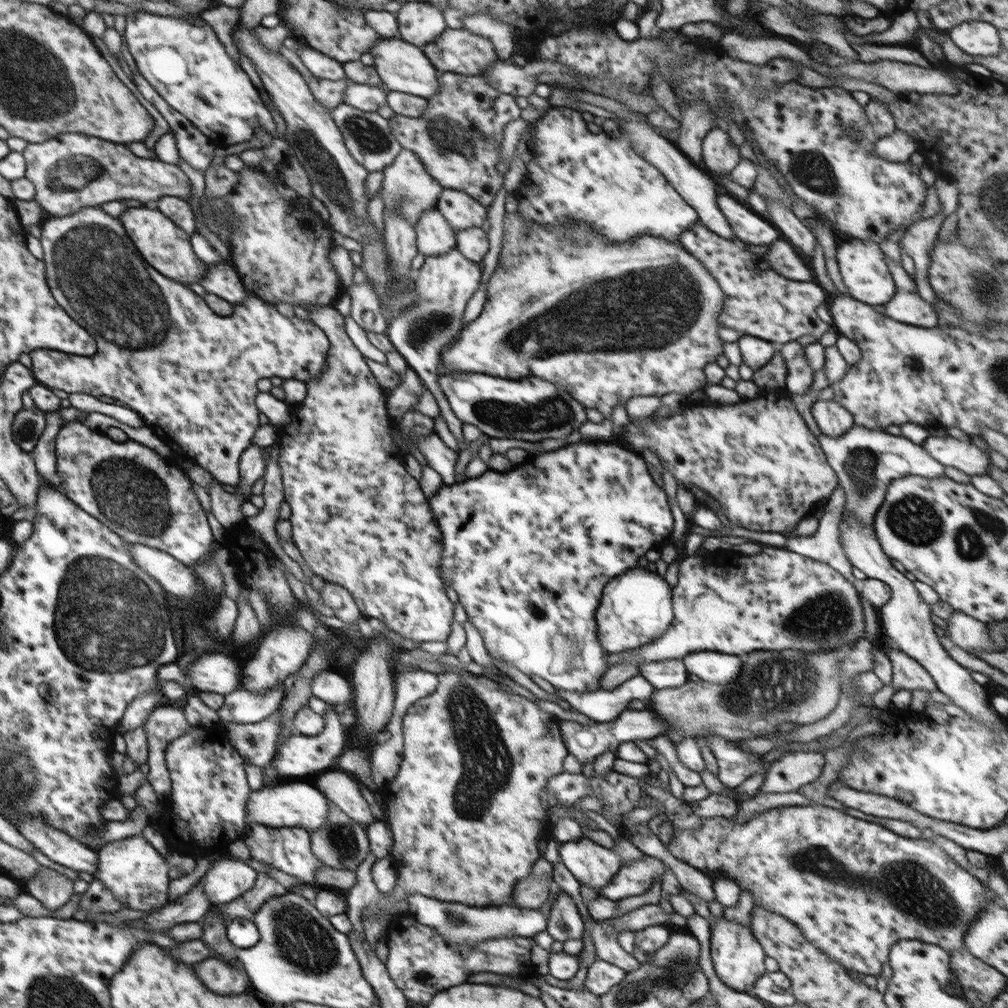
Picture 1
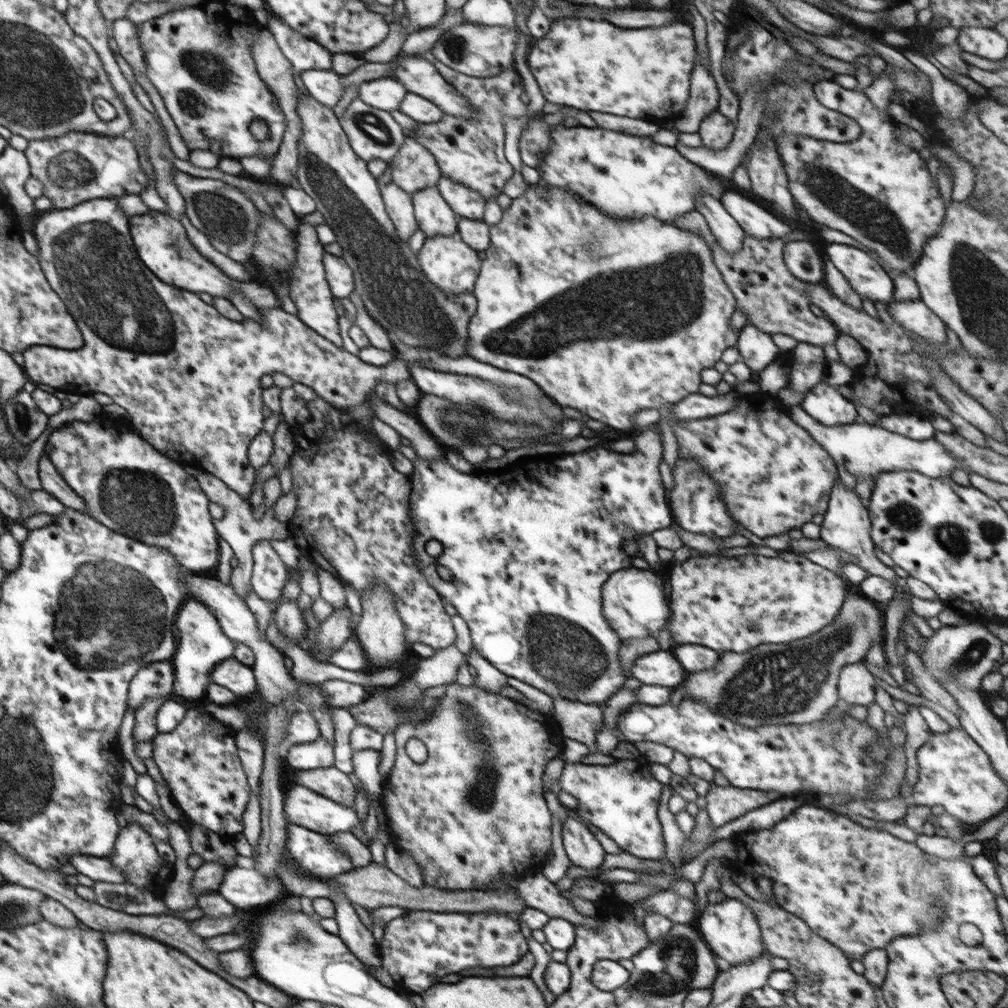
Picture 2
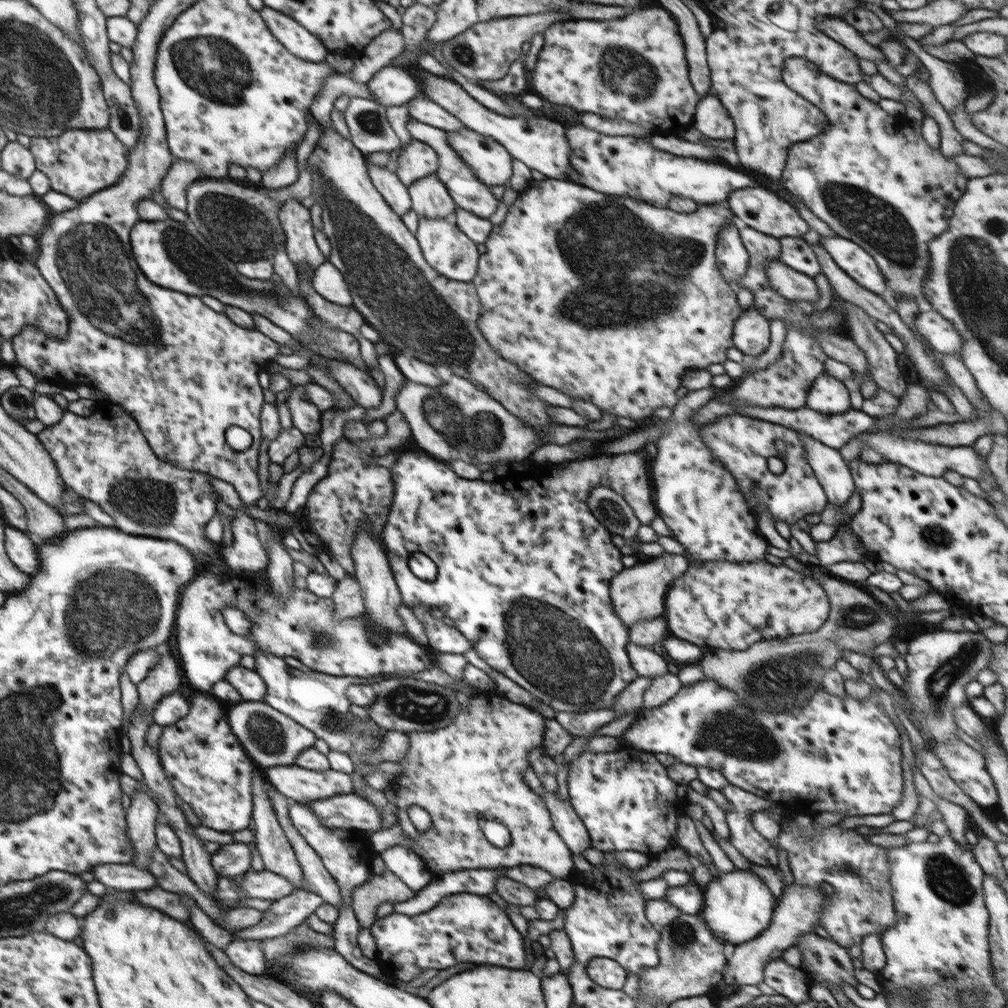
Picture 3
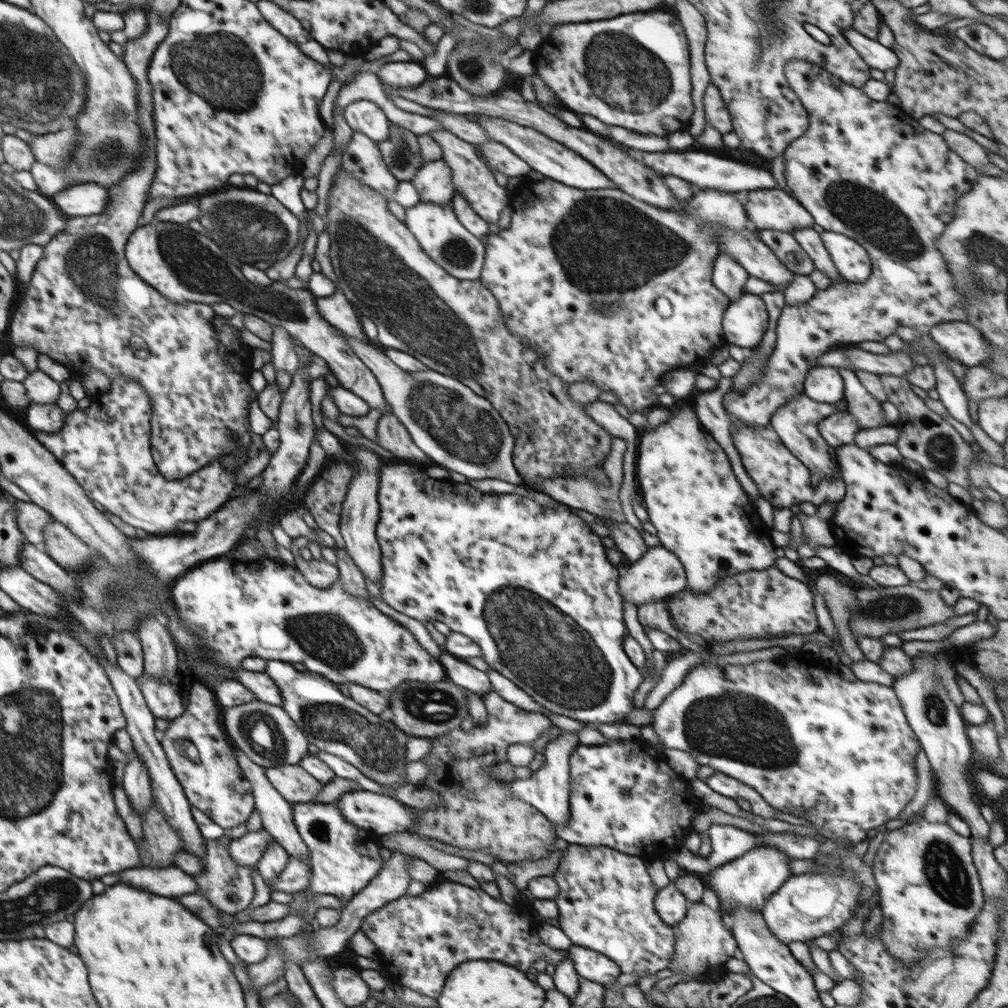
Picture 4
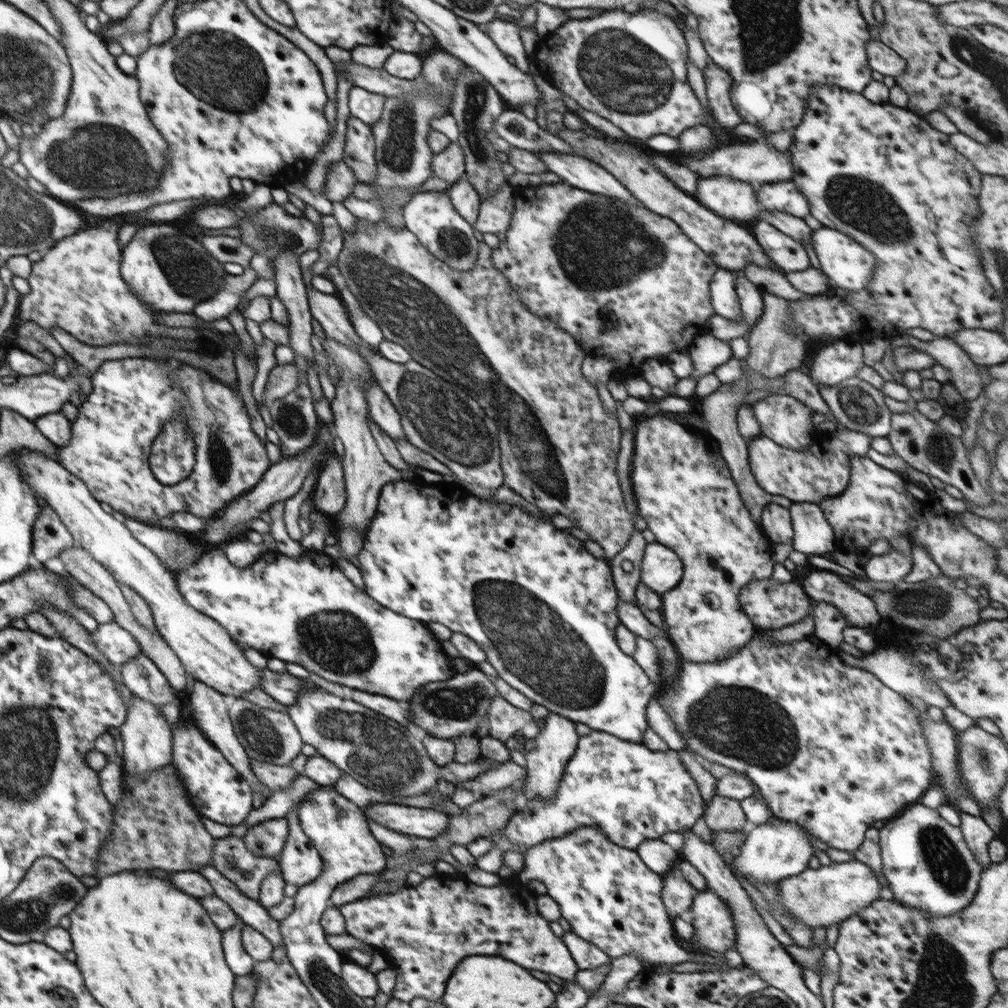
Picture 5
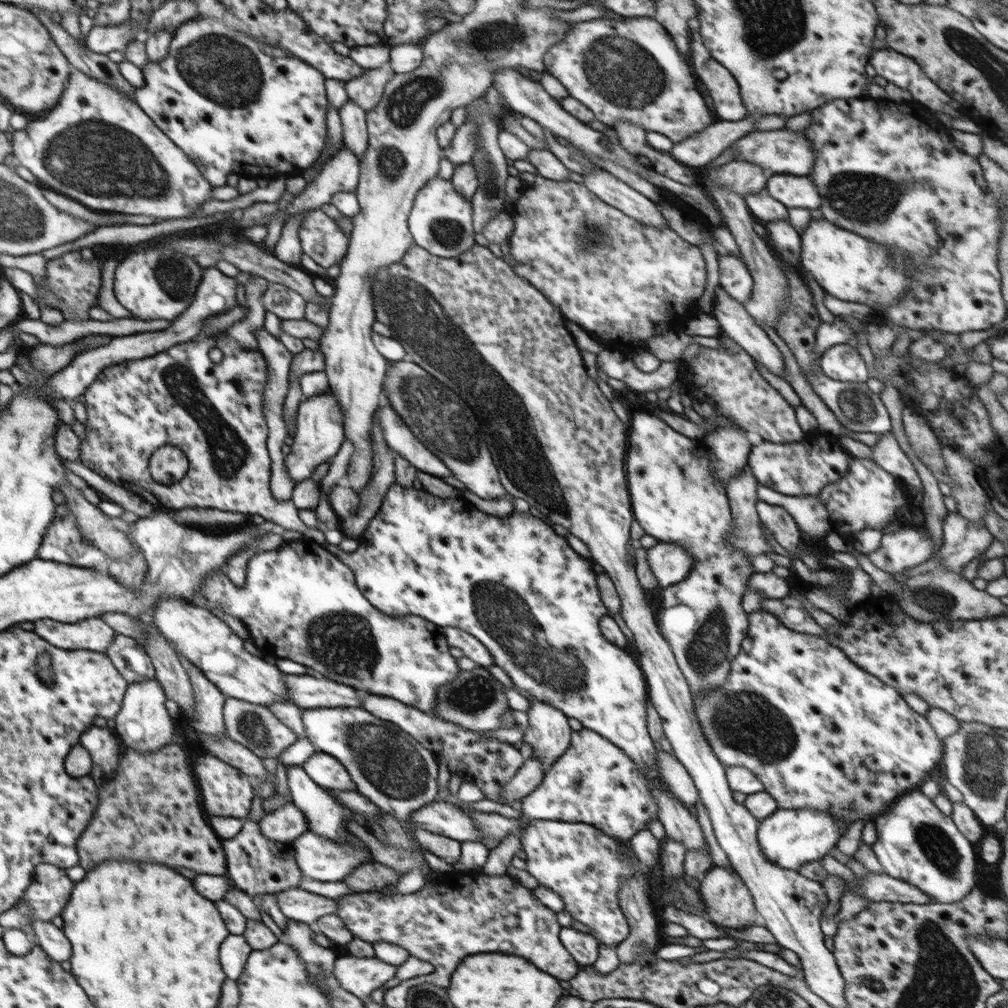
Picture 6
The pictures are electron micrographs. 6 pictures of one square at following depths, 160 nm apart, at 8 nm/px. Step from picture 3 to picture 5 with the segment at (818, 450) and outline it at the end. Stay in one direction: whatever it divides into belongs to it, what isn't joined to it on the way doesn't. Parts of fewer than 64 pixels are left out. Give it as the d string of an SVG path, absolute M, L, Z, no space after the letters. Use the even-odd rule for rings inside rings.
M780 394L769 395L753 404L753 413L760 423L761 435L771 438L776 444L800 451L818 447L812 440L813 430L816 428L812 422L812 415L815 412L796 397Z

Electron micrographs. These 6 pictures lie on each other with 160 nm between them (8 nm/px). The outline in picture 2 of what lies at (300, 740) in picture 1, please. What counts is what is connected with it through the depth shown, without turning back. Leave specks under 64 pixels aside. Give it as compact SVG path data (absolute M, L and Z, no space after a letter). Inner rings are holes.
M320 736L314 742L292 745L287 752L285 765L300 771L334 767L334 743Z

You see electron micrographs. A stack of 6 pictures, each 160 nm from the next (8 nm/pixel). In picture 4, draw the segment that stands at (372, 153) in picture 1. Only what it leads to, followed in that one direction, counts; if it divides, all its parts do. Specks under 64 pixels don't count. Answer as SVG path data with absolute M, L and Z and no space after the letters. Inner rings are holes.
M371 100L351 102L343 112L353 132L361 132L378 144L388 139L390 121L386 113Z

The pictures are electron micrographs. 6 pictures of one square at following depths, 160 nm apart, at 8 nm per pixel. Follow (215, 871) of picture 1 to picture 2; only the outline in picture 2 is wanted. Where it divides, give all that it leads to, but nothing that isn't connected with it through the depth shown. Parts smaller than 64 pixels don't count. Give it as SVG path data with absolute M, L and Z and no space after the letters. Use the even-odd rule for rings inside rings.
M230 867L219 886L219 893L238 910L267 906L284 897L278 876L264 876L255 868Z

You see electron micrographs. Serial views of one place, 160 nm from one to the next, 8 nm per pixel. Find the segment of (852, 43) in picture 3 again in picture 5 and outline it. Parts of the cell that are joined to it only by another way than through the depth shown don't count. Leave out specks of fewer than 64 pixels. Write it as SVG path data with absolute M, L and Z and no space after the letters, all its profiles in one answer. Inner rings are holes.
M868 40L866 53L869 66L884 77L890 76L895 79L902 76L902 72L906 70L906 61L879 40Z

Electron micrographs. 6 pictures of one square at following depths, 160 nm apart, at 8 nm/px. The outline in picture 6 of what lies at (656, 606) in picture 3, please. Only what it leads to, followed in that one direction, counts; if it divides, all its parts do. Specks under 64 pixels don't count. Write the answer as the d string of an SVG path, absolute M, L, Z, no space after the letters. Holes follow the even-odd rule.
M659 543L655 548L648 549L647 556L651 573L656 577L657 584L663 587L676 585L684 580L692 570L692 564L694 564L692 555L674 543Z

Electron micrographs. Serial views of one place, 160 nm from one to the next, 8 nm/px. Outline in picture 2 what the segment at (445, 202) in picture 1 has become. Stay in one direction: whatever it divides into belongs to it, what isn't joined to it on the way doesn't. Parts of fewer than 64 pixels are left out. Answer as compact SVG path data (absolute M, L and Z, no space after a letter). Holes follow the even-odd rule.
M443 174L438 179L436 187L458 218L483 220L486 198L475 190L470 190L467 186L458 184Z

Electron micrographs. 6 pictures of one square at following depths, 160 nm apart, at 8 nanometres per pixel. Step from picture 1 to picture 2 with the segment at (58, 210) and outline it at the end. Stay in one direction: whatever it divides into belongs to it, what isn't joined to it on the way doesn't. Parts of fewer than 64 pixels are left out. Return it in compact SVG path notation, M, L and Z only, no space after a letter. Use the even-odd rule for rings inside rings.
M69 132L47 140L32 140L26 151L31 176L43 184L43 196L53 202L53 210L72 208L86 200L140 194L156 180L144 173L132 141L123 136L108 137L87 132ZM174 169L173 183L184 197L186 212L192 226L205 234L210 244L236 262L246 263L251 258L259 227L258 209L240 189L218 179L200 178Z

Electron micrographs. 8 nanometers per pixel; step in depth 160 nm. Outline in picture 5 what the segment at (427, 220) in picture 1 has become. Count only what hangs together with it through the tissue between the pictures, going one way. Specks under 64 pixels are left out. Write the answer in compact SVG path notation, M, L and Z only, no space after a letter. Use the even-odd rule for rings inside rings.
M452 141L442 153L434 154L431 165L433 176L445 180L450 187L465 174L464 151L458 142Z

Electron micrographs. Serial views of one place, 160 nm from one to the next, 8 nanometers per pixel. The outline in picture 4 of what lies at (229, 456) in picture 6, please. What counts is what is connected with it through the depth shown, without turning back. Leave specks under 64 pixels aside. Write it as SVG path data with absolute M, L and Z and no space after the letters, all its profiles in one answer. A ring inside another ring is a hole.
M110 378L111 387L106 392L101 392L91 397L87 409L78 409L68 412L64 426L58 431L47 433L37 431L35 437L64 465L69 473L82 486L84 493L90 500L98 501L106 511L118 516L124 523L138 531L152 532L152 534L180 534L180 522L198 522L208 519L214 512L222 509L240 488L236 484L234 475L240 467L250 459L254 459L255 452L241 450L224 454L233 456L238 462L236 469L222 467L221 459L215 458L208 466L189 474L182 480L163 480L158 467L155 465L151 453L150 417L152 405L146 391L133 380L127 378Z

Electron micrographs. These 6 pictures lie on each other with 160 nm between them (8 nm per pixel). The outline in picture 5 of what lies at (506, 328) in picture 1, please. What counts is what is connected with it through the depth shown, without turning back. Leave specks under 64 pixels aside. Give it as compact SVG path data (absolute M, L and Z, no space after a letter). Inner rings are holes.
M733 178L699 180L695 199L708 210L725 219L748 222L759 219L764 207L757 199L757 186ZM526 183L526 187L514 187L515 211L512 212L511 224L506 230L504 241L492 250L491 261L508 278L510 287L517 292L522 304L532 313L549 318L558 328L565 330L577 342L579 348L588 357L605 356L615 364L614 374L620 375L619 381L639 375L641 366L648 358L667 360L669 354L687 350L697 336L705 334L709 318L715 315L709 292L717 264L672 220L653 213L646 207L639 207L622 202L603 194L592 194L566 183Z

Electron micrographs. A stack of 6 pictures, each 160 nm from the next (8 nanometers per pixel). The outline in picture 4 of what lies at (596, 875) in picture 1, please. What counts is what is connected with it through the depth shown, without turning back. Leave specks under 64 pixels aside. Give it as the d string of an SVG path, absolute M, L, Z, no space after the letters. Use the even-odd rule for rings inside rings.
M563 730L564 734L558 739L549 741L542 754L545 756L545 763L533 773L530 778L516 779L503 785L514 796L528 801L534 808L537 808L551 823L565 824L571 818L569 796L571 786L569 783L569 759L574 749L579 745L576 732Z

